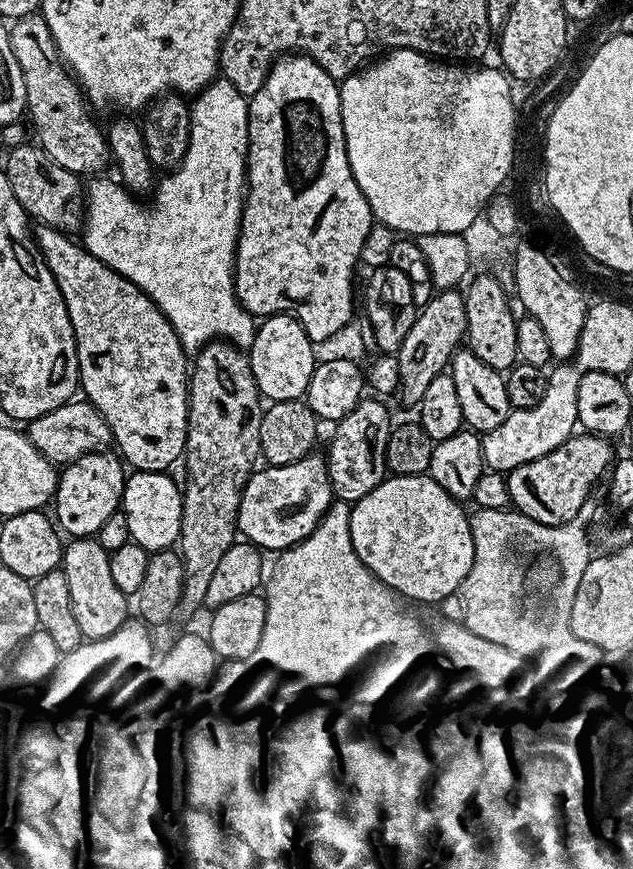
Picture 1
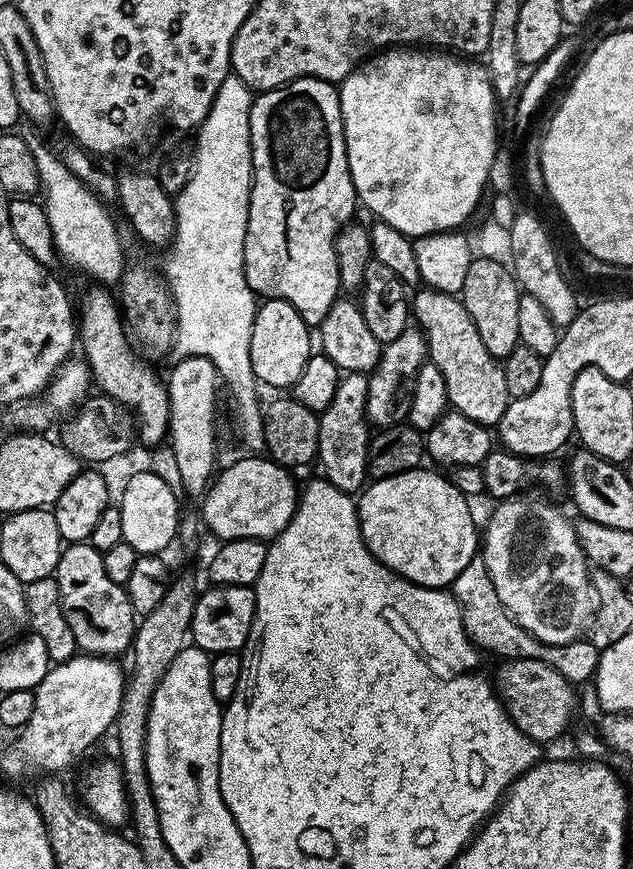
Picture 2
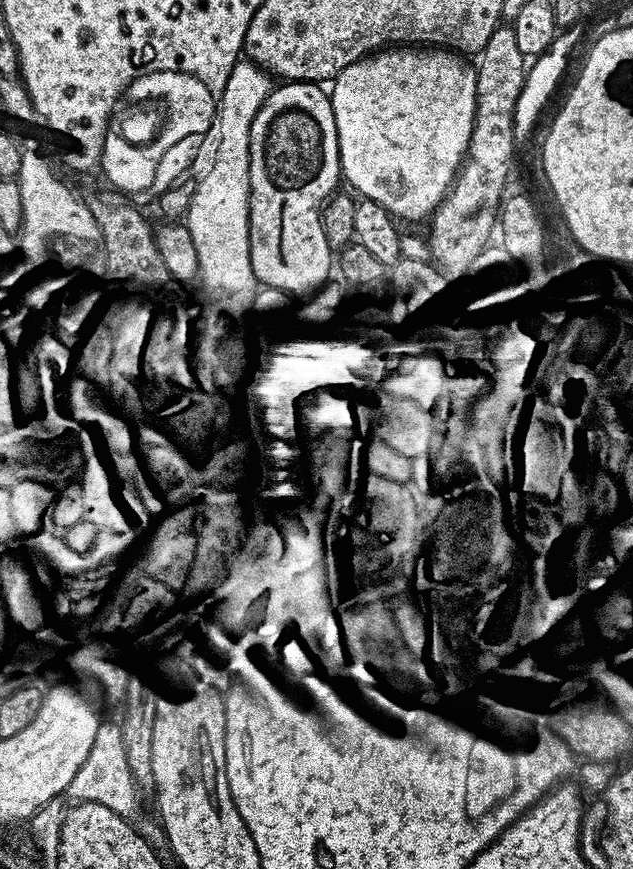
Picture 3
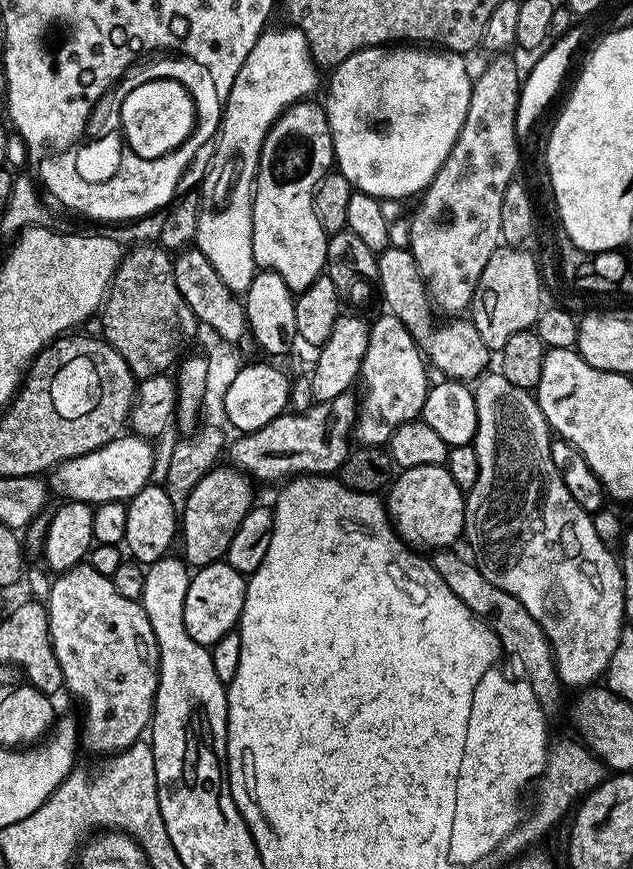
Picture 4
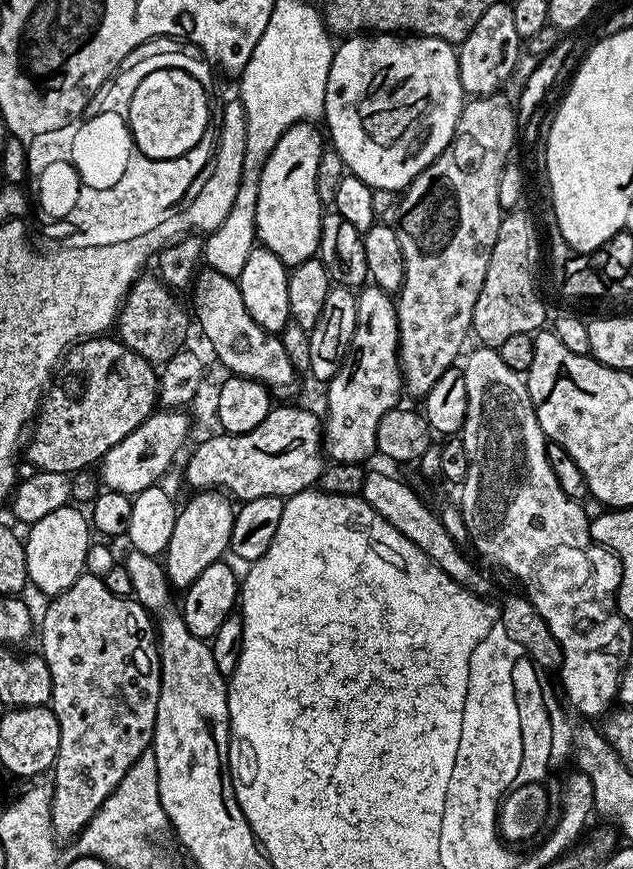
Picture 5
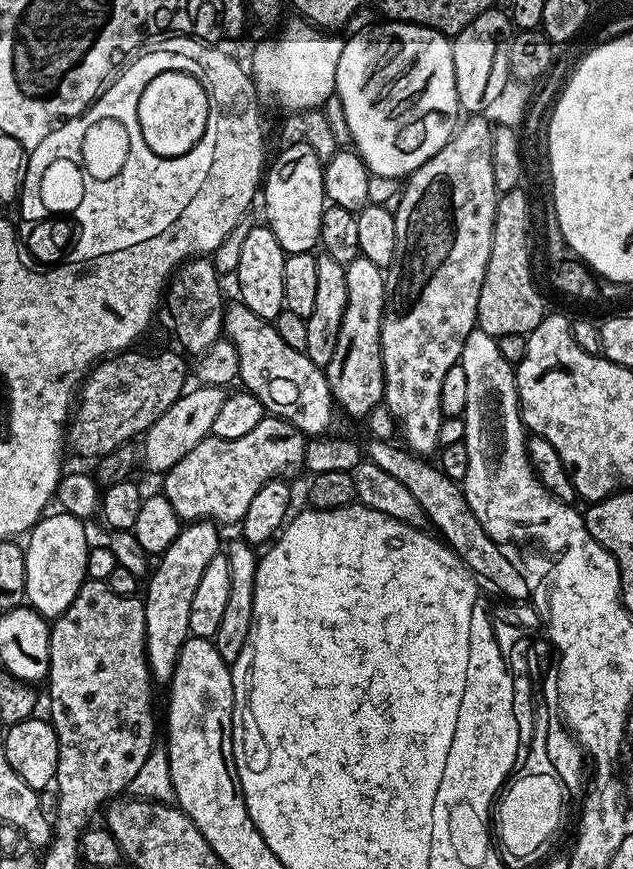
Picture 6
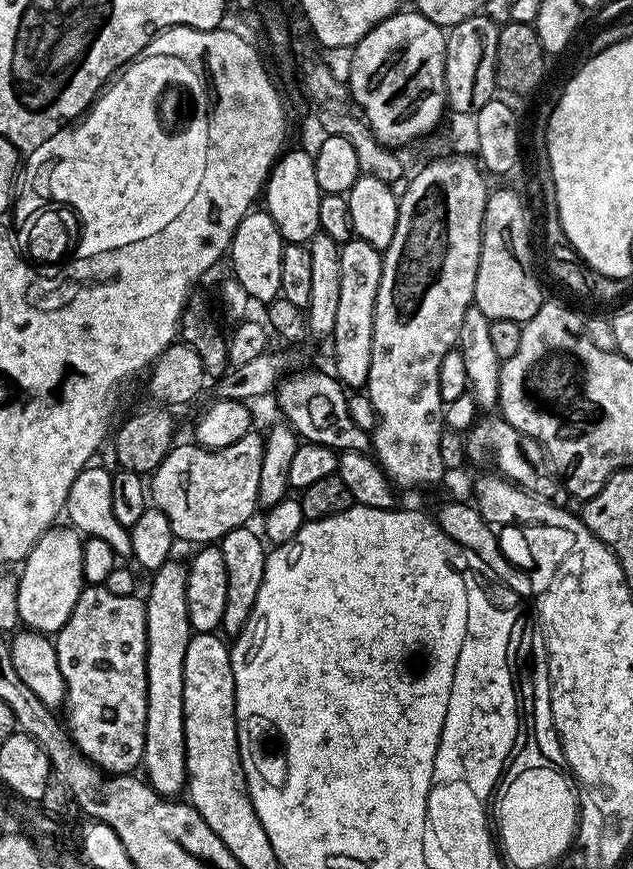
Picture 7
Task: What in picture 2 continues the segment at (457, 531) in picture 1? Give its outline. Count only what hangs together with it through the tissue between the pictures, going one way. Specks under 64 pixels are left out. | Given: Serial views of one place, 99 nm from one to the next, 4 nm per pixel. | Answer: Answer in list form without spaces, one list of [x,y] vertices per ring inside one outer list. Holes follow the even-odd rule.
[[[427,467],[412,468],[409,472],[394,474],[390,478],[372,480],[359,493],[356,513],[360,519],[360,533],[374,558],[402,578],[423,588],[447,589],[478,556],[478,528],[472,517],[469,497],[452,485],[447,475],[427,472]]]

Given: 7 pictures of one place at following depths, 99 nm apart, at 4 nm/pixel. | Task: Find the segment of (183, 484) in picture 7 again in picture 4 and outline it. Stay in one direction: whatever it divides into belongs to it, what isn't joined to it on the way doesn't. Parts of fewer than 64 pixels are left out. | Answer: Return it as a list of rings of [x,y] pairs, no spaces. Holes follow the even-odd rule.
[[[343,392],[333,400],[321,400],[313,403],[313,408],[305,412],[292,412],[274,418],[262,430],[237,435],[231,441],[231,463],[253,481],[280,480],[298,476],[322,476],[339,473],[344,459],[349,454],[348,436],[353,435],[358,415],[357,397]]]

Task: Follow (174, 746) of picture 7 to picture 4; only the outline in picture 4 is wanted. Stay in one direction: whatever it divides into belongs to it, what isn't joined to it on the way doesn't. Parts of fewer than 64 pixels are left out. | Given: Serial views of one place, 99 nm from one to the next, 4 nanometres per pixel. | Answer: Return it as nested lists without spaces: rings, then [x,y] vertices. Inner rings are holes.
[[[216,466],[194,486],[182,513],[183,559],[193,569],[213,564],[227,553],[234,530],[242,526],[242,518],[254,507],[253,481],[235,467]]]

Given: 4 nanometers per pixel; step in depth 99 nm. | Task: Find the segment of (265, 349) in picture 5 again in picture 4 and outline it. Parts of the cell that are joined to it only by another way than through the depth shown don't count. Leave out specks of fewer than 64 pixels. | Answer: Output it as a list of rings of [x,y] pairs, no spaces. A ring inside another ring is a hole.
[[[189,246],[175,253],[172,261],[175,285],[186,303],[196,315],[197,321],[209,324],[217,331],[221,339],[232,346],[239,345],[239,340],[248,332],[248,319],[244,313],[241,297],[230,291],[226,282],[218,275],[218,270],[210,266],[210,258],[202,254],[202,250]]]

